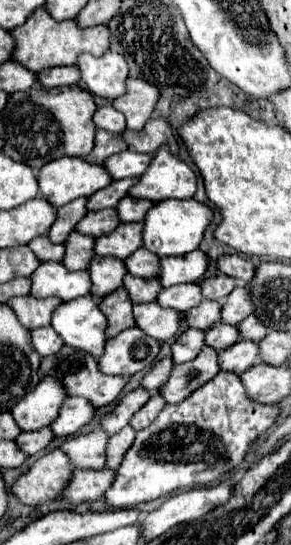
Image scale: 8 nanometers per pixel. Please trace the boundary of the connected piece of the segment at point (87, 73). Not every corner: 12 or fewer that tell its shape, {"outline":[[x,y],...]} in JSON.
{"outline":[[117,52],[81,54],[83,86],[109,100],[125,94],[129,66]]}

